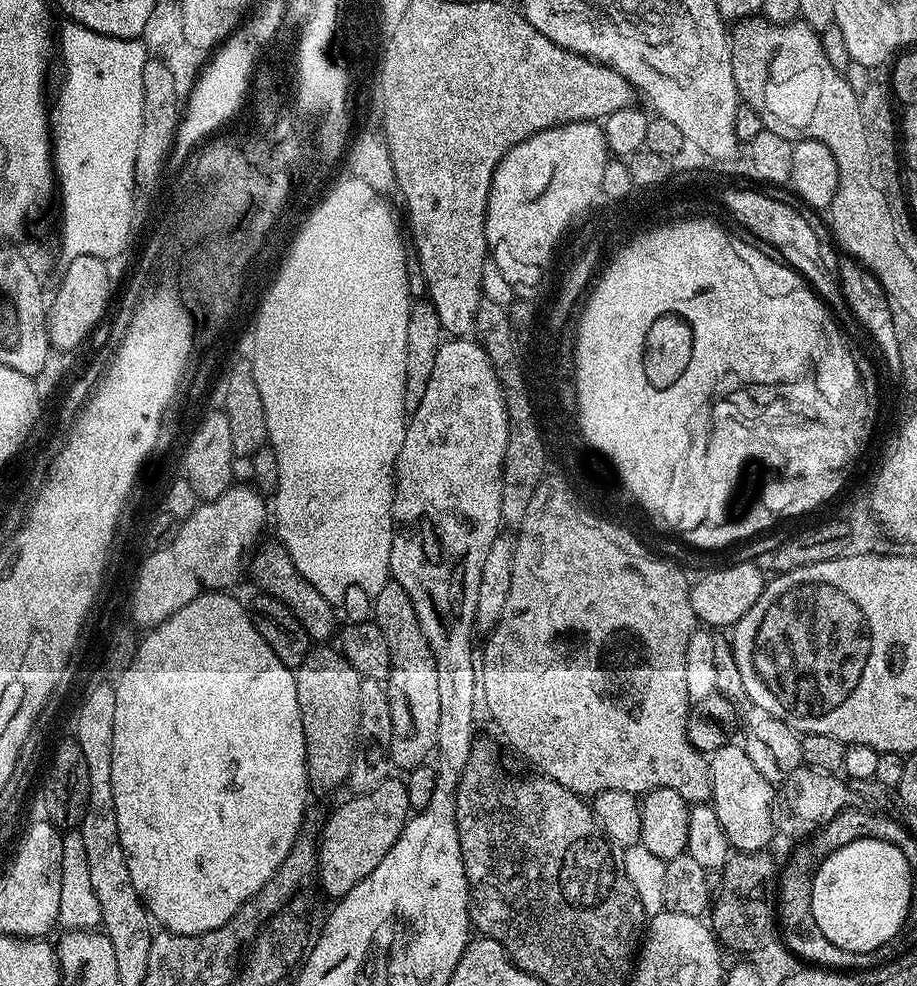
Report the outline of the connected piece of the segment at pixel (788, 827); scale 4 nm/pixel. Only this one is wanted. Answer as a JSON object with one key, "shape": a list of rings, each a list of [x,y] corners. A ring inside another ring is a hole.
{"shape":[[[803,766],[795,768],[775,789],[772,812],[774,834],[768,847],[769,853],[782,860],[788,859],[804,838],[819,833],[834,816],[851,807],[855,800],[847,786],[850,787],[847,781],[835,773]]]}

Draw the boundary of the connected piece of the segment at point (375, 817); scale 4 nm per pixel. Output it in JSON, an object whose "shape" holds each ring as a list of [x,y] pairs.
{"shape":[[[395,778],[386,779],[370,793],[364,793],[361,796],[353,795],[345,804],[338,805],[329,814],[324,829],[318,832],[319,891],[323,895],[325,892],[326,895],[332,896],[331,898],[350,894],[350,890],[354,890],[354,886],[358,886],[358,882],[362,882],[362,878],[366,878],[366,874],[370,874],[370,870],[374,870],[374,866],[378,866],[378,862],[382,862],[382,858],[386,858],[386,854],[390,854],[390,846],[394,846],[394,842],[398,842],[402,830],[409,822],[412,811],[410,798],[406,794],[405,781],[403,779],[395,780]]]}

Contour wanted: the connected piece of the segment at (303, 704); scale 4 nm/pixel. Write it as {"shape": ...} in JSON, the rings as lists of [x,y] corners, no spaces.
{"shape":[[[318,646],[295,669],[295,690],[306,746],[309,789],[328,794],[347,781],[360,740],[360,688],[363,677],[339,649]]]}

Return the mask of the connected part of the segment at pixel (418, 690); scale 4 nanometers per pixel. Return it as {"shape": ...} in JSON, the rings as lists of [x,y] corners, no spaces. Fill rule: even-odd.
{"shape":[[[389,582],[382,586],[382,590],[374,598],[374,623],[380,627],[382,634],[386,634],[386,646],[392,655],[392,670],[388,674],[386,689],[390,704],[390,719],[393,726],[391,742],[391,763],[398,769],[411,770],[419,768],[425,763],[429,755],[433,755],[438,734],[438,666],[434,660],[434,654],[426,642],[426,634],[422,632],[422,626],[416,617],[414,602],[410,600],[410,594],[402,590],[402,586],[395,582]]]}

